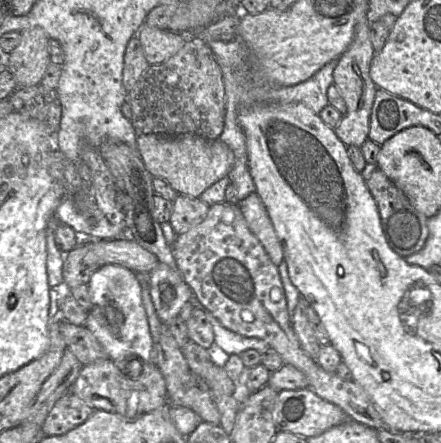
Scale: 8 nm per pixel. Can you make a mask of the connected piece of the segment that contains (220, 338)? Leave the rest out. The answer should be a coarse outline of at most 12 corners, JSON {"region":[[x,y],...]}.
{"region":[[195,297],[192,303],[210,321],[220,356],[248,349],[271,348],[264,340],[245,337],[224,327]]}

